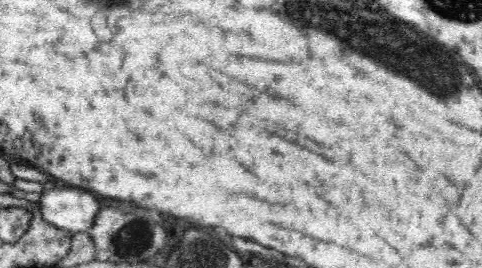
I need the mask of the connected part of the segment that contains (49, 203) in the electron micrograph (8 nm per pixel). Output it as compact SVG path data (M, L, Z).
M79 189L43 190L38 204L45 221L74 233L85 232L93 227L100 212L97 199Z

